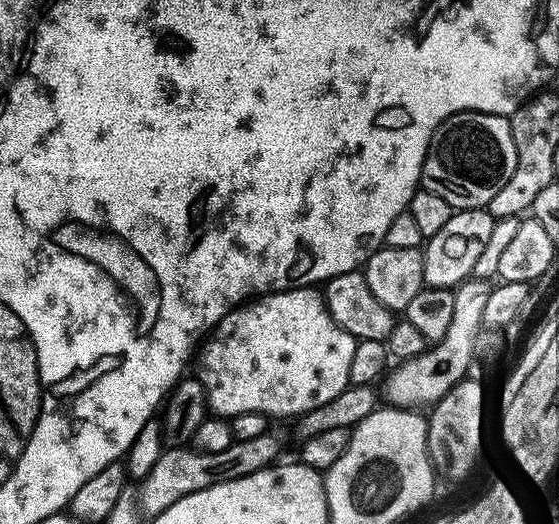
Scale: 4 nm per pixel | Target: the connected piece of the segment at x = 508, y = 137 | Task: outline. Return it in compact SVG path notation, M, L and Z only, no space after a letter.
M458 112L440 124L427 147L423 163L422 191L445 198L453 210L486 209L487 204L513 178L517 146L513 146L511 121L491 112Z

